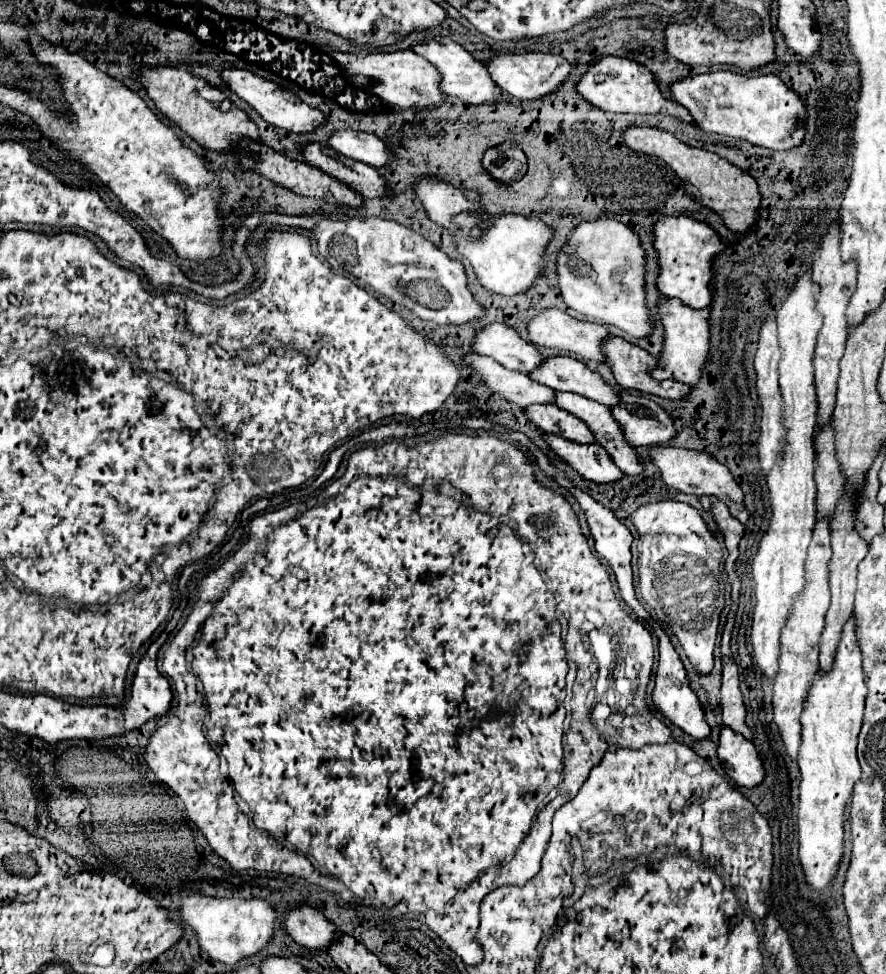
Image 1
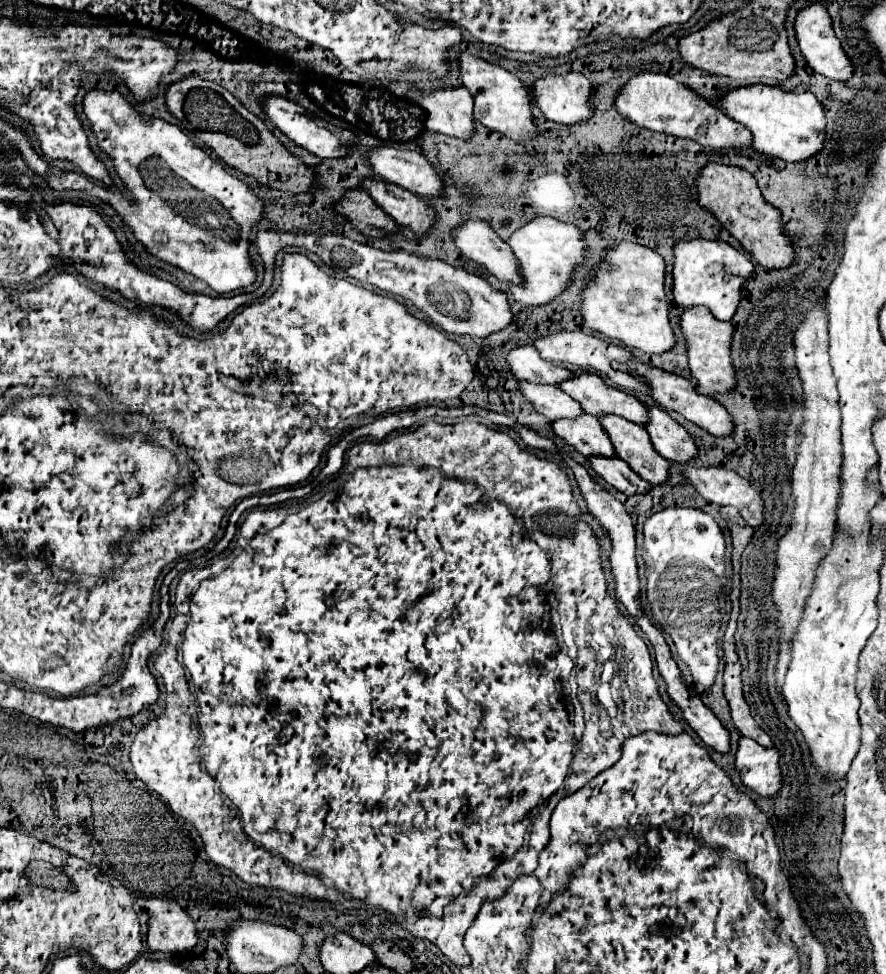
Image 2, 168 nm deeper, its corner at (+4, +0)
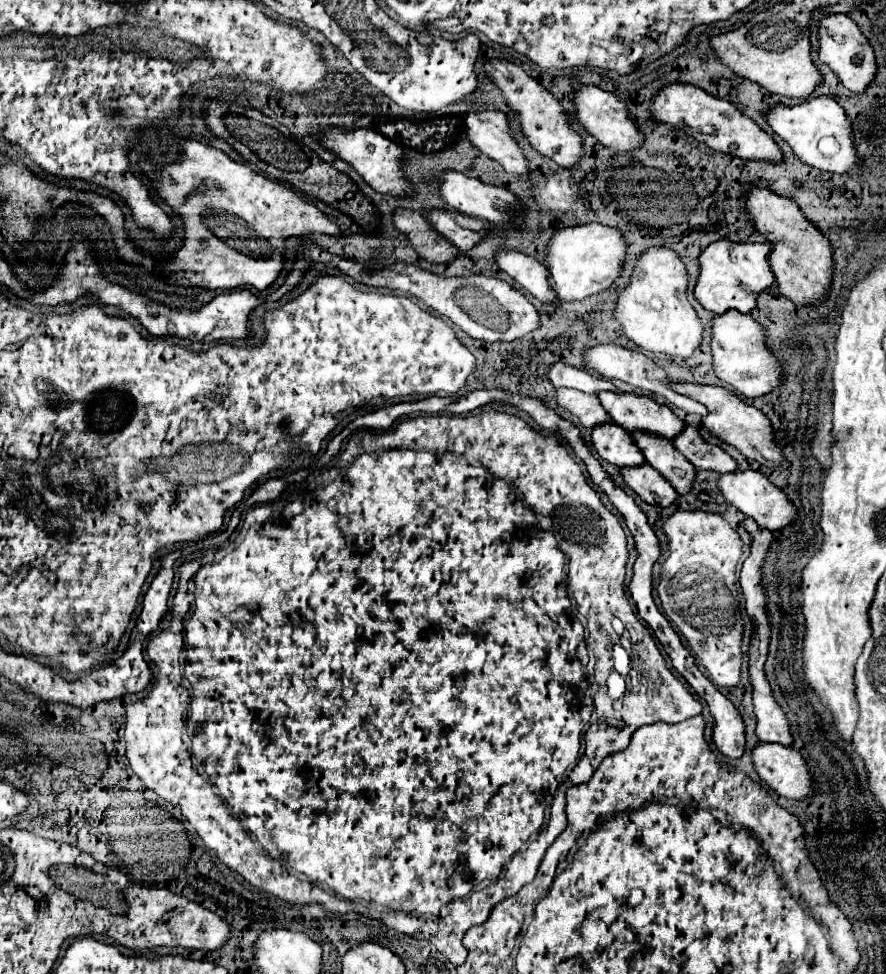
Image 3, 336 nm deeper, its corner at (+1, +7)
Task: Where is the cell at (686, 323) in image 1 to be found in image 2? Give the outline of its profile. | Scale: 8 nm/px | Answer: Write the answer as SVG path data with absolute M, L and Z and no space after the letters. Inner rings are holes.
M693 306L681 314L681 328L689 342L687 356L689 356L693 380L697 382L697 390L707 396L733 392L737 386L735 366L731 358L731 342L733 342L733 330L735 330L733 324L717 320L705 306Z

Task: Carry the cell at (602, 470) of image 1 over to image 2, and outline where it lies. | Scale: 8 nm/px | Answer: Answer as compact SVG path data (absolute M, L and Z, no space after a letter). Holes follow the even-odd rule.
M591 458L591 468L605 480L609 482L613 488L617 488L619 492L631 496L631 494L647 494L653 484L645 482L641 476L637 476L627 462L619 460L619 458Z

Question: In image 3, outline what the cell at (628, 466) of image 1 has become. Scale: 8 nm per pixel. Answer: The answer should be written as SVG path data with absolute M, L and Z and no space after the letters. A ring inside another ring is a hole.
M636 429L630 433L634 443L640 445L646 463L652 465L680 495L688 493L692 489L692 481L696 475L694 465L688 463L688 459L684 459L684 455L680 455L672 441L666 437L660 437L656 433Z

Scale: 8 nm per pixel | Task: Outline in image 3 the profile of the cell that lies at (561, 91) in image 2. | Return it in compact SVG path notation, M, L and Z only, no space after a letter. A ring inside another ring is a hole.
M580 85L578 89L572 91L572 103L576 107L576 113L574 113L574 119L592 135L596 137L604 147L610 147L610 149L616 149L618 153L622 151L628 151L628 149L634 149L640 145L640 133L636 129L636 125L628 119L628 113L626 113L626 105L616 99L610 91L604 91L596 85Z

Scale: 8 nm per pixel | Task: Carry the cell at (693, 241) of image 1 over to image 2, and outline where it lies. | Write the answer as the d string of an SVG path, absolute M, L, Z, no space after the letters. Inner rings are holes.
M689 240L675 244L675 268L673 268L673 296L679 306L707 306L719 320L731 320L735 316L737 304L741 300L741 290L747 280L755 278L757 266L751 262L751 256L739 252L737 248L719 242L719 240Z

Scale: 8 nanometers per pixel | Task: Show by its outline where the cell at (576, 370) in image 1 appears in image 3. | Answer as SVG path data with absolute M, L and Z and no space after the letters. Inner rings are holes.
M600 391L596 397L612 421L628 431L644 429L672 439L684 427L684 421L676 417L666 405L660 405L646 395Z

